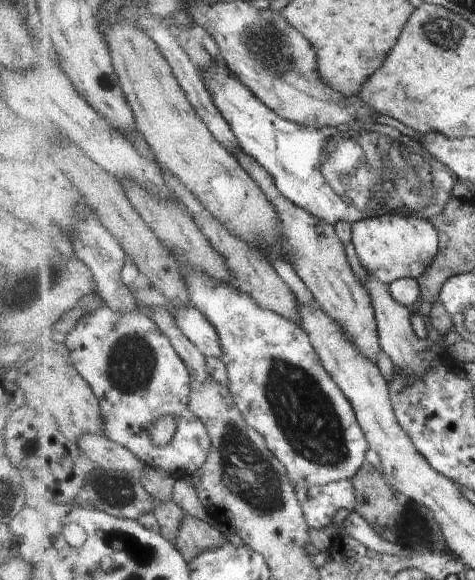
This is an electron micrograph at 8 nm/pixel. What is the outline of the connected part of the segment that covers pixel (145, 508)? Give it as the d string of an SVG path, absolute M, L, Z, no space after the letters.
M96 468L87 479L85 487L77 495L77 504L91 510L103 510L120 518L139 520L145 513L151 513L155 507L155 497L147 491L142 482L142 473L127 471L101 470Z

